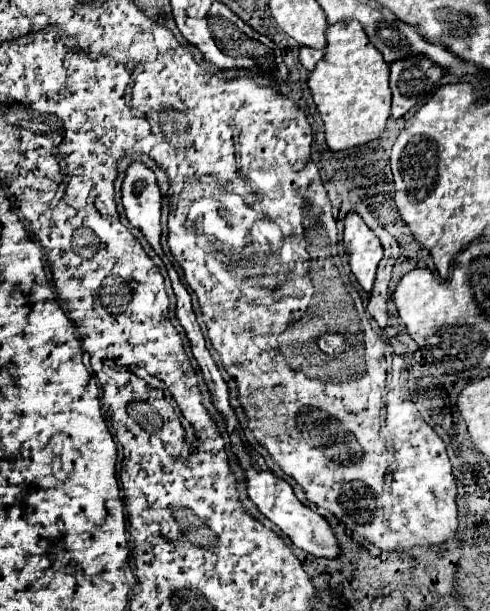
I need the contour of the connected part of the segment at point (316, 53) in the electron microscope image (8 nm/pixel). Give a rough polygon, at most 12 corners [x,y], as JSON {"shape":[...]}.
{"shape":[[301,47],[301,63],[313,71],[325,55],[323,49]]}

